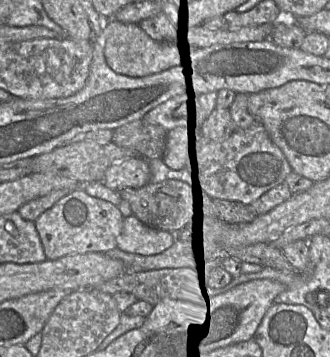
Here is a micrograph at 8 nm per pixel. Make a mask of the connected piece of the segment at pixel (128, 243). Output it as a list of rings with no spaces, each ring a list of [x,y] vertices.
[[[134,215],[124,218],[122,229],[116,239],[116,247],[124,252],[152,256],[164,252],[173,245],[172,234],[180,234],[181,228],[173,232],[154,229],[144,225]]]

